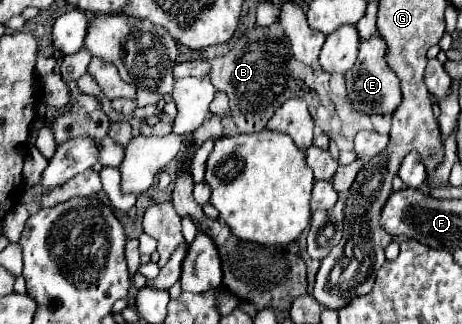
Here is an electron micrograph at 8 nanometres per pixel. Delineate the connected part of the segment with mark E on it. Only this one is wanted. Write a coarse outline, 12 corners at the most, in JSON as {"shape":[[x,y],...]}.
{"shape":[[385,40],[359,46],[345,74],[349,100],[365,114],[391,116],[401,104]]}

